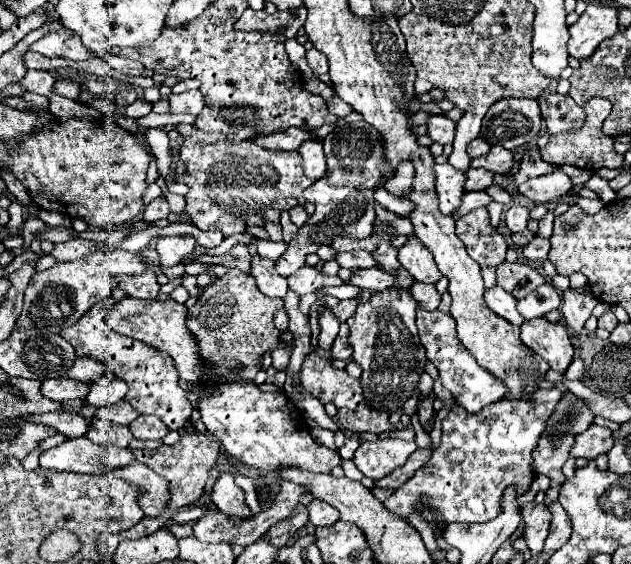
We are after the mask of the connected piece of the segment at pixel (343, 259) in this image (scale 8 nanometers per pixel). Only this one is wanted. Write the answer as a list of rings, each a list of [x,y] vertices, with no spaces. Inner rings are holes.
[[[356,249],[356,251],[346,251],[346,253],[338,253],[336,257],[338,265],[340,267],[378,267],[374,255],[370,251],[364,251],[364,249]]]

